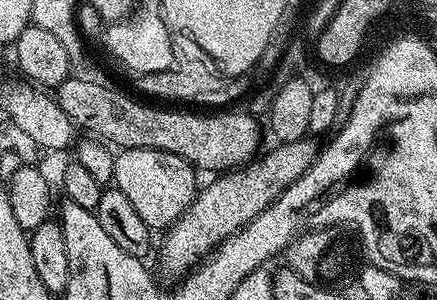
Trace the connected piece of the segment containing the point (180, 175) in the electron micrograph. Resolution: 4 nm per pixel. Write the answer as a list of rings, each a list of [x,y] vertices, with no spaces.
[[[125,148],[115,153],[114,170],[112,179],[114,187],[122,190],[126,198],[130,198],[130,203],[134,210],[142,217],[142,222],[153,230],[167,230],[172,227],[172,223],[189,208],[196,198],[198,183],[196,184],[197,169],[193,168],[190,162],[186,162],[178,154],[170,154],[166,150],[157,148]]]

